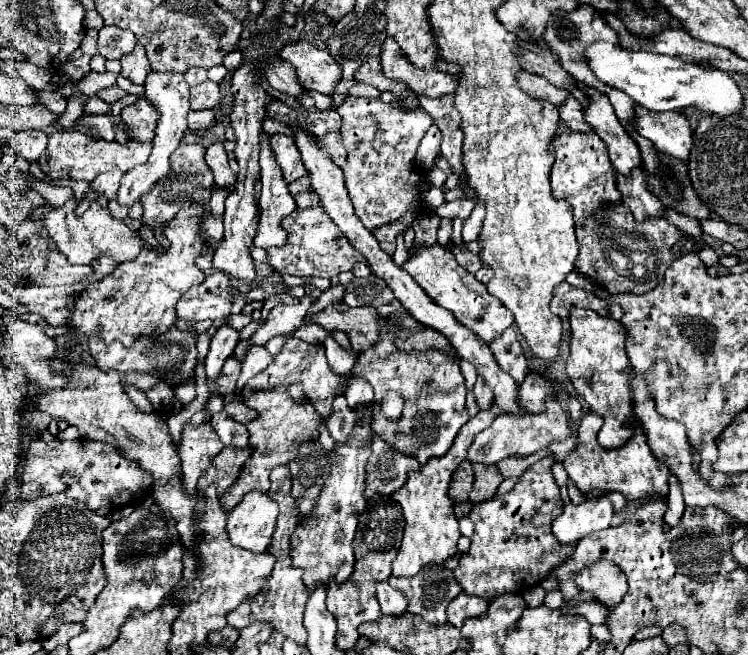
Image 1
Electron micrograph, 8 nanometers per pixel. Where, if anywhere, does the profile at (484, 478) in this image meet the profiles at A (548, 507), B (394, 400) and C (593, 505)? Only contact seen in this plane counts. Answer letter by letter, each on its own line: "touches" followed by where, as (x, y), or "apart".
A: touches (485, 500)
B: apart
C: apart

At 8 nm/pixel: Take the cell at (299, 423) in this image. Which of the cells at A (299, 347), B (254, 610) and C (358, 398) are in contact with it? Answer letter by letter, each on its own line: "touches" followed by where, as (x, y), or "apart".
A: touches (266, 389)
B: touches (269, 475)
C: apart

